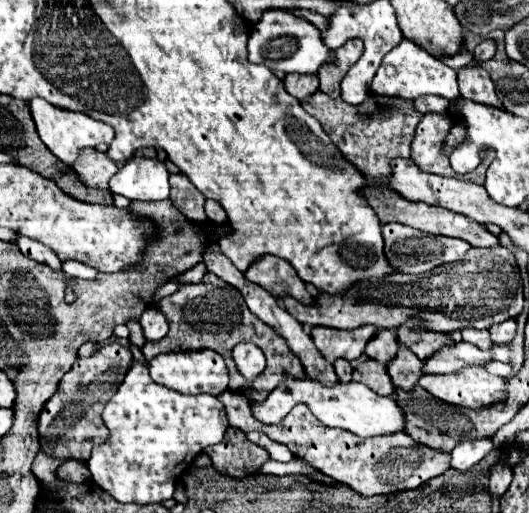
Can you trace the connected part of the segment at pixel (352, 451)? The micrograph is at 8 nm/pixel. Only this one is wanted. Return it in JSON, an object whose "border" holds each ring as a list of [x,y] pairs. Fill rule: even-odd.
{"border":[[[222,392],[218,396],[222,404],[226,406],[228,422],[230,426],[242,430],[242,432],[264,432],[272,440],[284,444],[290,448],[290,452],[296,458],[306,460],[312,468],[318,472],[334,478],[336,482],[350,486],[362,496],[374,496],[374,494],[394,494],[402,490],[416,490],[420,484],[428,482],[434,476],[444,474],[450,468],[450,454],[434,452],[428,446],[416,444],[408,434],[398,432],[394,436],[378,436],[378,438],[360,438],[352,432],[346,432],[342,428],[330,428],[324,426],[316,416],[312,416],[304,404],[298,404],[282,422],[276,426],[260,424],[250,406],[248,400],[238,396],[238,392]]]}

